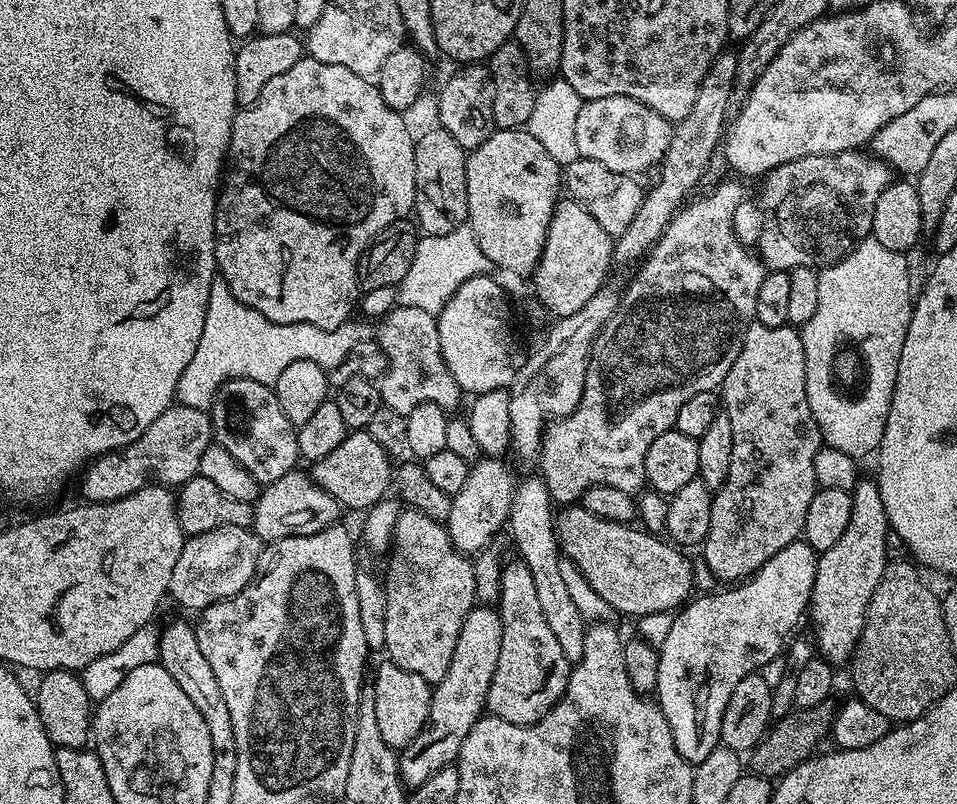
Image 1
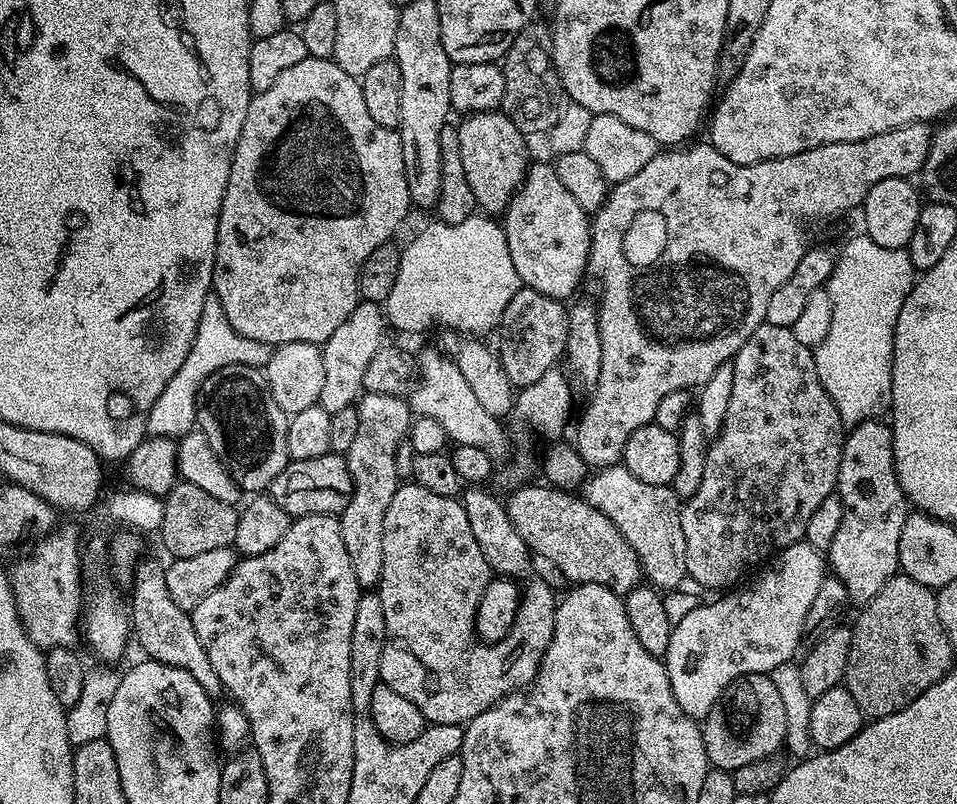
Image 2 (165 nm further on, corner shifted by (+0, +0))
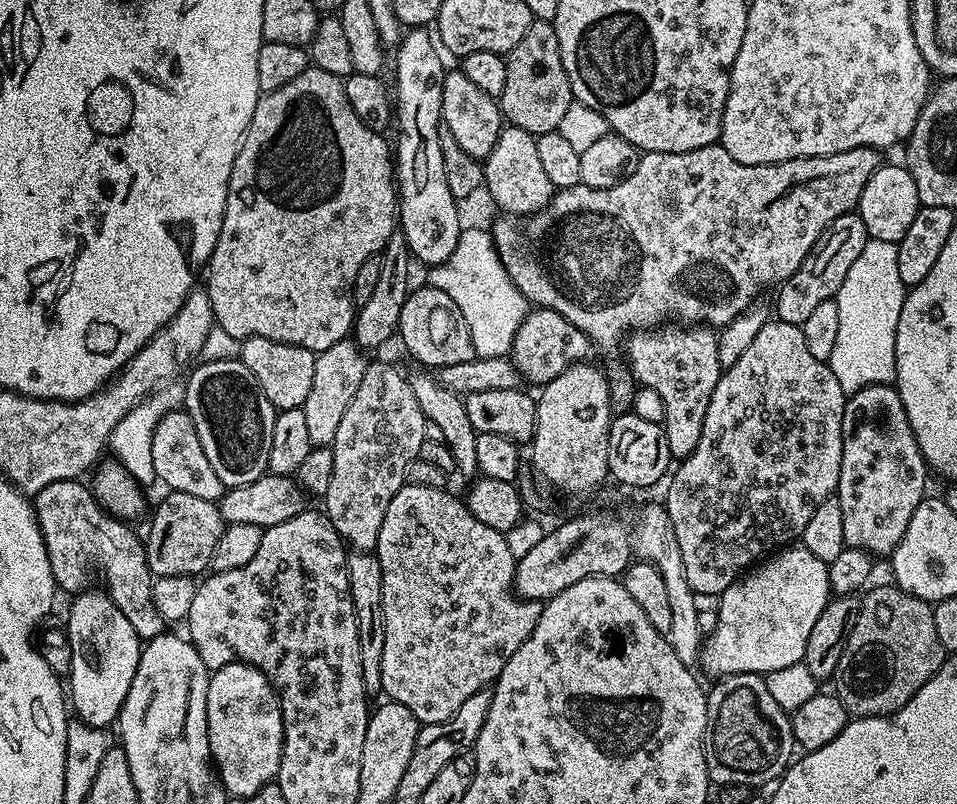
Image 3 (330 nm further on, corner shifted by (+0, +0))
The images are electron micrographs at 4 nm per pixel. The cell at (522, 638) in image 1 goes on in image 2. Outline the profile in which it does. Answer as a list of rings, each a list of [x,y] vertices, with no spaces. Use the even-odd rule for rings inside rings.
[[[401,483],[394,498],[390,498],[386,522],[382,522],[382,574],[378,594],[382,598],[382,611],[386,614],[388,641],[382,650],[380,683],[414,702],[428,724],[467,725],[503,696],[527,688],[538,674],[546,646],[550,646],[558,592],[544,578],[536,578],[530,606],[520,606],[514,626],[510,626],[510,634],[496,644],[481,641],[476,634],[476,611],[480,589],[486,580],[480,577],[480,568],[478,542],[470,531],[470,518],[463,503],[455,496],[442,498],[442,494],[434,494],[417,484]]]

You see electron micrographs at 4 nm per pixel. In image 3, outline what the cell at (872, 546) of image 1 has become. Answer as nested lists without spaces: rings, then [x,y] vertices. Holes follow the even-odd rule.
[[[871,384],[845,399],[842,414],[842,470],[838,474],[834,496],[842,506],[843,534],[847,547],[865,548],[876,558],[891,557],[898,542],[902,542],[902,534],[906,534],[906,526],[910,526],[914,510],[925,499],[924,483],[928,475],[930,469],[906,418],[906,406],[902,406],[900,393],[892,384]]]

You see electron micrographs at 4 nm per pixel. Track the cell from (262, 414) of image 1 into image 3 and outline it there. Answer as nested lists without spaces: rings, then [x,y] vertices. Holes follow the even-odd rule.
[[[238,358],[200,362],[188,374],[188,385],[182,388],[182,408],[198,430],[198,442],[202,442],[210,466],[214,466],[214,474],[222,478],[225,489],[262,478],[268,472],[278,410],[257,386],[254,374]]]

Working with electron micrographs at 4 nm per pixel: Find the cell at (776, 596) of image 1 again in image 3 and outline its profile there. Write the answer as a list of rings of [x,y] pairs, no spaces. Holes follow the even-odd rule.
[[[802,546],[781,547],[775,554],[761,559],[747,575],[736,579],[718,597],[718,624],[714,632],[708,634],[703,641],[699,667],[704,667],[712,678],[723,678],[743,672],[767,674],[782,670],[782,666],[801,663],[806,642],[810,638],[810,630],[814,630],[814,622],[818,622],[818,614],[822,614],[829,599],[828,565],[814,558],[814,554],[810,554],[810,550]]]

